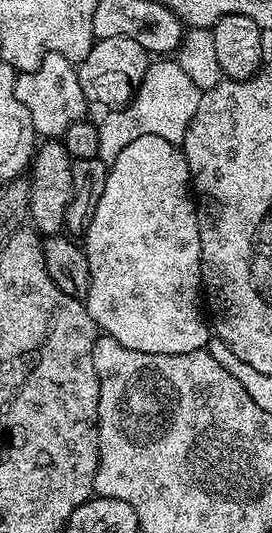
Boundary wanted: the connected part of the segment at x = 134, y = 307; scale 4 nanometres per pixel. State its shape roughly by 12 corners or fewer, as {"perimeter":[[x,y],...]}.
{"perimeter":[[178,145],[108,165],[85,309],[147,354],[202,351],[197,205]]}

